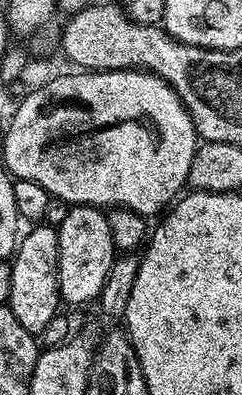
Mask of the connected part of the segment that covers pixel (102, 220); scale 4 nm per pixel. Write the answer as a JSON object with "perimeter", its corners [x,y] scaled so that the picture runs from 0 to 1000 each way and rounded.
{"perimeter":[[[289,519],[277,547],[260,547],[260,567],[236,575],[236,696],[256,767],[273,777],[397,767],[471,651],[446,539],[409,522]]]}

